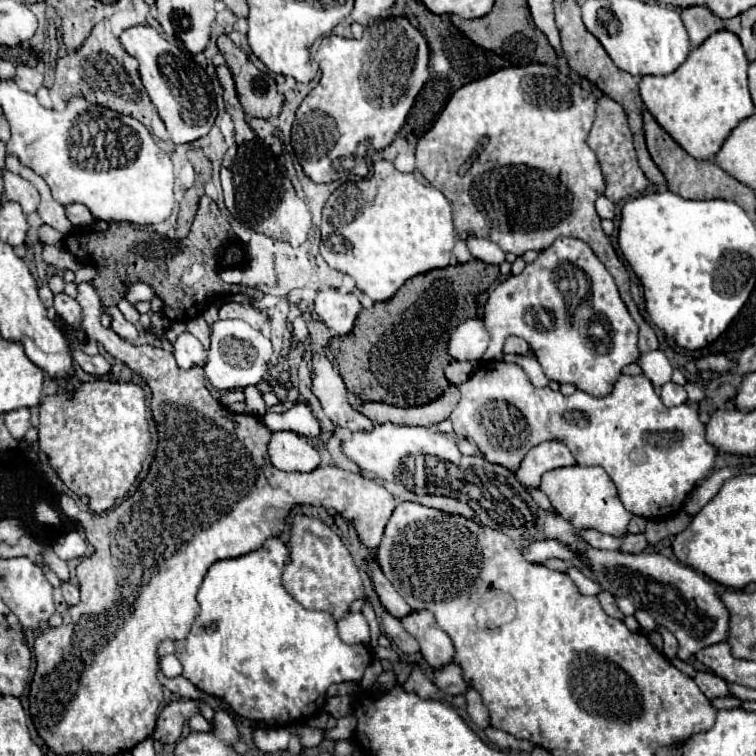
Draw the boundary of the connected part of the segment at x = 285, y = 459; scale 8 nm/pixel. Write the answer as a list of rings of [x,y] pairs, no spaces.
[[[292,431],[274,433],[268,453],[276,469],[290,473],[310,473],[320,465],[320,453],[312,447],[312,443]]]

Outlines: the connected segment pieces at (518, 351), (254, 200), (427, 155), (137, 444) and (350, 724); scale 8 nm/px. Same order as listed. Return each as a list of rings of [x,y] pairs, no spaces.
[[[508,337],[504,343],[504,353],[514,353],[514,355],[526,355],[530,353],[530,345],[520,339],[520,337]]]
[[[220,65],[216,69],[216,75],[224,87],[226,111],[232,115],[236,127],[236,155],[220,171],[226,209],[242,225],[258,233],[264,233],[272,239],[280,239],[298,247],[308,239],[308,231],[312,229],[312,215],[308,211],[308,205],[296,195],[286,169],[278,163],[274,153],[262,143],[262,139],[246,123],[230,69],[226,65]]]
[[[552,65],[506,67],[480,81],[472,81],[452,93],[444,111],[432,129],[420,137],[416,147],[416,169],[444,193],[452,205],[454,227],[460,237],[486,237],[498,243],[506,253],[524,255],[528,249],[542,251],[556,237],[578,237],[590,245],[596,257],[614,277],[616,287],[626,303],[632,319],[640,327],[638,347],[642,353],[658,349],[658,339],[652,327],[640,315],[630,297],[630,277],[624,263],[618,259],[610,239],[604,235],[594,203],[604,193],[604,177],[596,153],[588,147],[586,137],[594,121],[596,97],[584,91],[568,75]]]
[[[92,381],[92,383],[78,383],[70,393],[56,393],[44,397],[40,403],[40,451],[48,455],[50,465],[60,475],[60,479],[68,485],[72,493],[88,495],[90,497],[90,511],[104,513],[112,509],[118,499],[122,499],[128,489],[134,485],[142,461],[148,453],[148,423],[146,423],[146,403],[144,403],[144,389],[142,385],[120,383],[120,381]]]
[[[356,715],[342,717],[342,719],[338,719],[336,729],[332,729],[332,731],[326,733],[326,739],[336,739],[336,741],[338,739],[350,739],[352,733],[354,733],[354,729],[356,729]]]

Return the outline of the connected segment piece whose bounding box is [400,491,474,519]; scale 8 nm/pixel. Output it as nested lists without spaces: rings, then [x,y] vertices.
[[[406,491],[404,495],[400,495],[404,501],[414,501],[414,503],[420,503],[424,507],[432,507],[432,509],[440,509],[444,513],[452,513],[452,515],[462,515],[462,517],[468,517],[472,519],[474,517],[474,511],[460,499],[454,499],[454,497],[434,497],[434,495],[416,495],[412,491]]]

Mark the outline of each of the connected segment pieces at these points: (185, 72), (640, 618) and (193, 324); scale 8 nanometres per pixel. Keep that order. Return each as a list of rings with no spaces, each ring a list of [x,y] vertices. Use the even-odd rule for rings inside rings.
[[[142,25],[126,29],[120,35],[120,43],[132,57],[138,59],[142,85],[146,87],[166,129],[170,131],[172,141],[184,145],[208,135],[218,115],[216,97],[208,73],[194,61],[192,53],[170,45],[156,29]]]
[[[636,609],[634,617],[636,617],[636,621],[640,623],[640,627],[642,627],[642,629],[646,629],[646,631],[654,631],[654,629],[656,629],[656,623],[654,623],[654,619],[652,619],[652,617],[650,617],[646,611],[642,611],[642,609]]]
[[[202,315],[190,319],[186,322],[187,331],[201,340],[204,347],[210,347],[210,325],[204,321]]]

